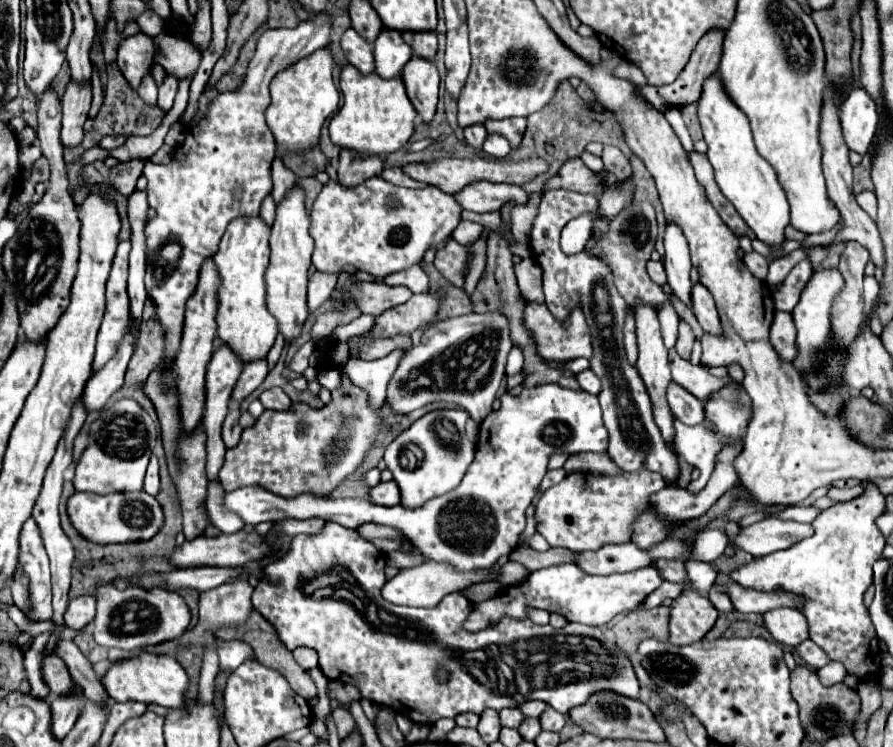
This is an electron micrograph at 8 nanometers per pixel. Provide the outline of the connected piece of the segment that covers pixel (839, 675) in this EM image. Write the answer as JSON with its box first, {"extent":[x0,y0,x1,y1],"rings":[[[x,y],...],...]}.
{"extent":[819,662,847,686],"rings":[[[831,662],[829,666],[825,666],[825,668],[819,670],[819,678],[821,678],[821,682],[823,682],[825,686],[837,684],[837,682],[841,682],[845,676],[847,676],[847,670],[843,668],[843,664],[837,664],[837,662]]]}

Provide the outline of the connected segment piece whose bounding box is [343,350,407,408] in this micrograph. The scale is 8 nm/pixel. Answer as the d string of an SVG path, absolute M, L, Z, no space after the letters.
M397 350L391 352L385 358L379 358L375 362L363 362L363 360L349 360L343 370L349 374L351 382L361 386L363 390L369 392L369 400L373 408L379 408L385 402L387 394L387 384L389 378L395 374L395 368L399 366L401 356L407 350Z

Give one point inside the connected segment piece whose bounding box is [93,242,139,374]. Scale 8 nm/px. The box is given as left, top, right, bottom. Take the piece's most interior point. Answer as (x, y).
(117, 322)

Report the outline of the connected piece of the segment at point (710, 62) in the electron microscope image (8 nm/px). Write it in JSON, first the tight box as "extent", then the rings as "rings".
{"extent":[639,28,725,112],"rings":[[[713,28],[711,32],[707,32],[707,34],[699,40],[699,44],[695,46],[695,52],[691,54],[689,64],[683,68],[683,72],[679,74],[679,78],[677,78],[673,84],[659,86],[659,88],[657,88],[657,86],[643,86],[643,88],[639,88],[639,94],[641,94],[651,106],[655,106],[655,108],[661,110],[661,112],[663,112],[667,106],[685,106],[685,104],[697,102],[699,96],[701,96],[701,84],[703,84],[703,80],[719,68],[723,36],[725,36],[725,30],[721,30],[721,28]]]}

